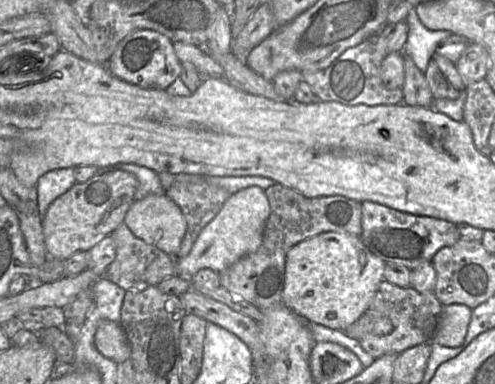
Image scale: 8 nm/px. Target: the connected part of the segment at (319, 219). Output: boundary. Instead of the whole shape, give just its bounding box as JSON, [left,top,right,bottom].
[219,183,362,311]

